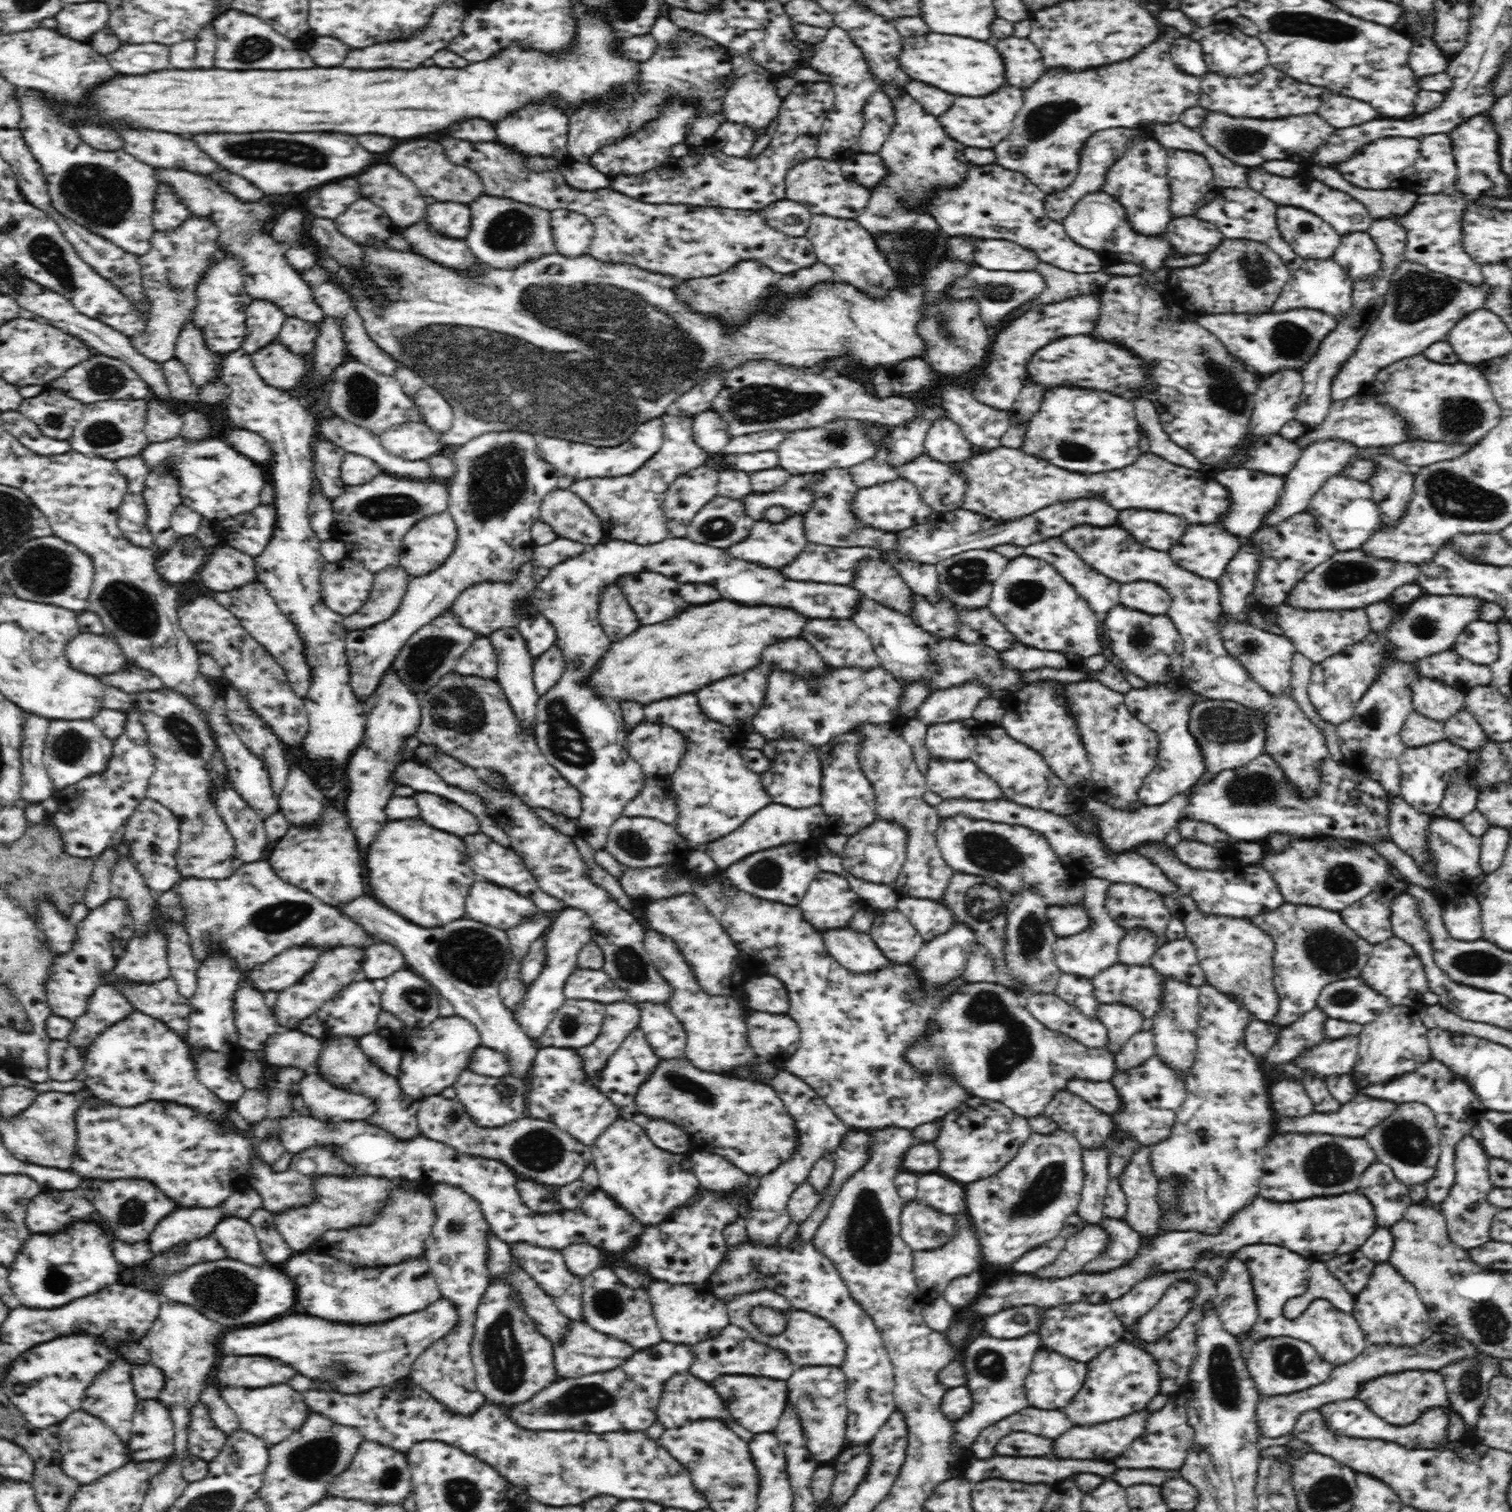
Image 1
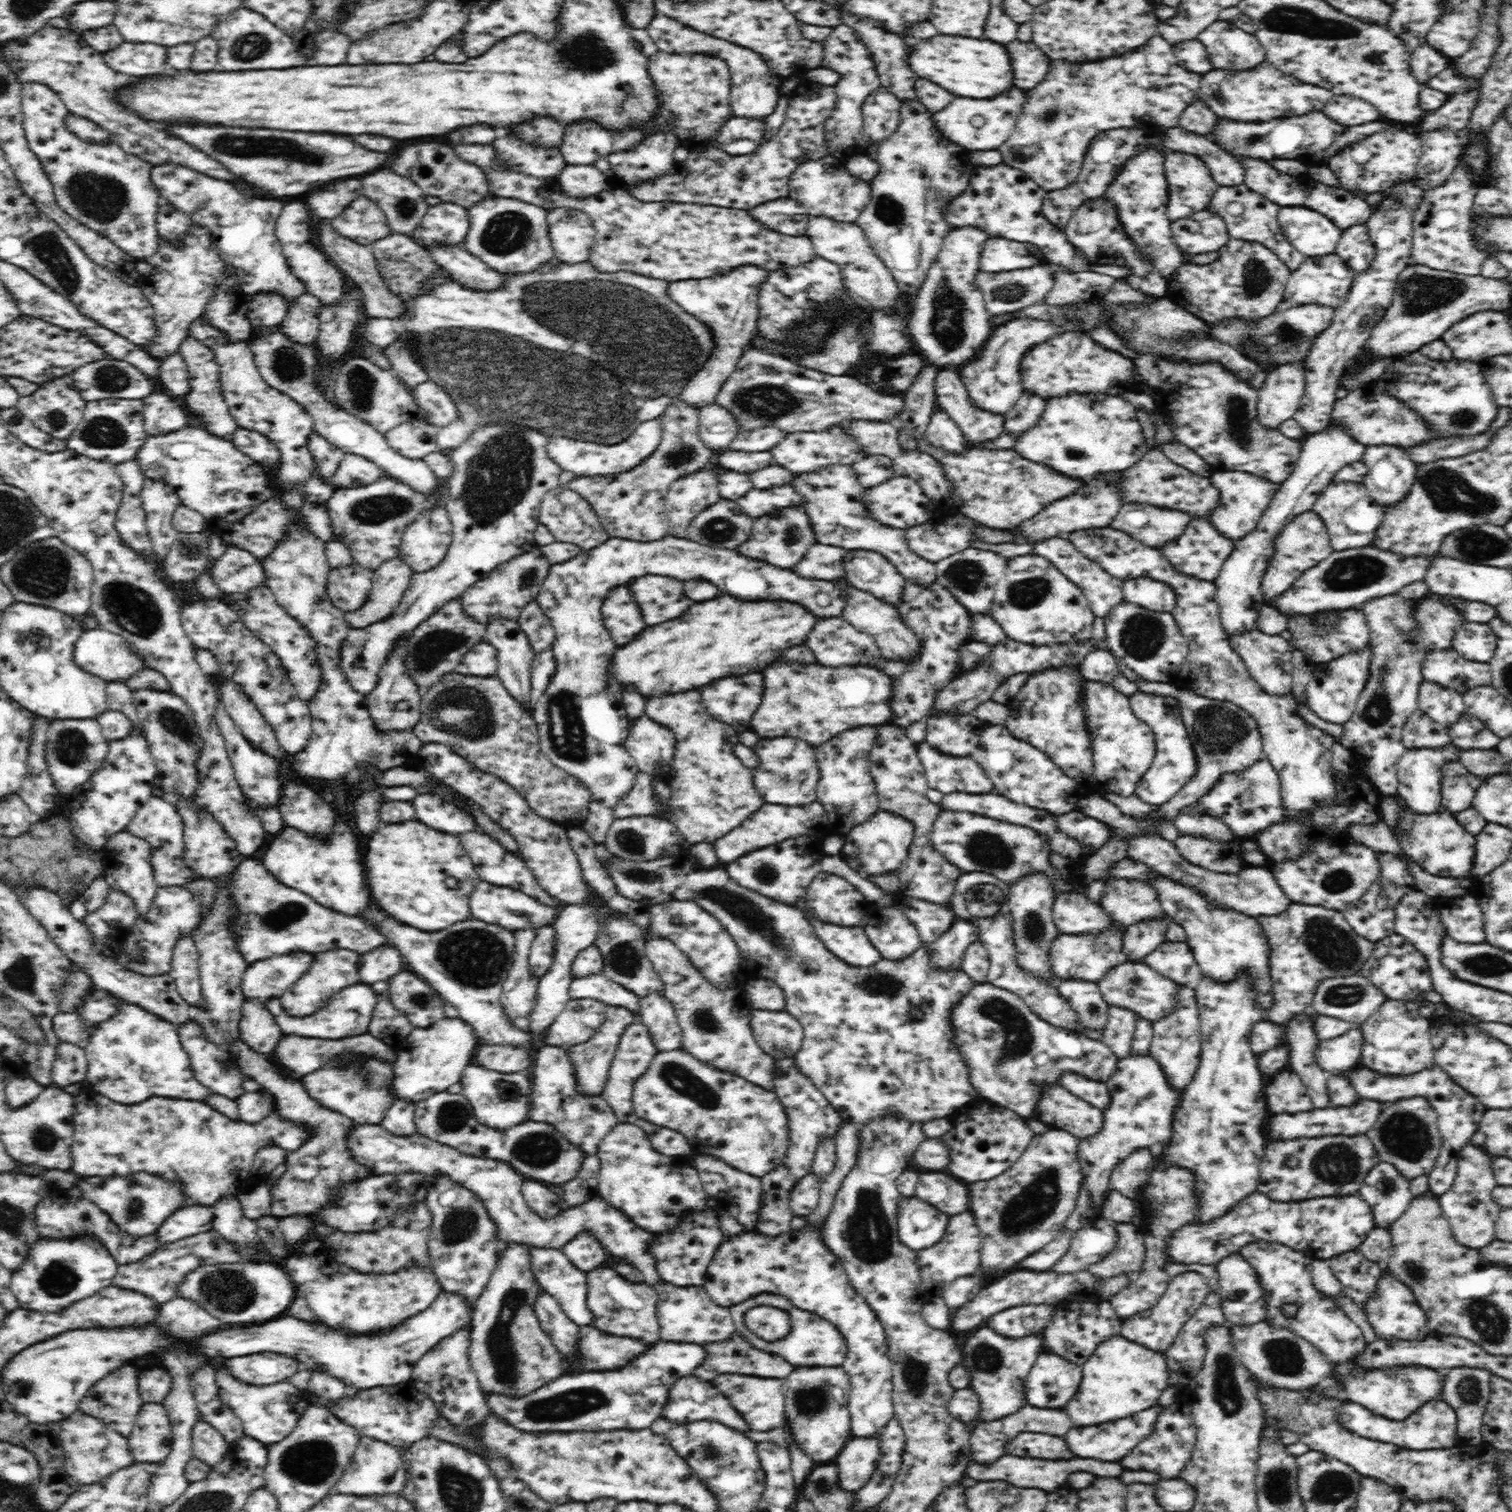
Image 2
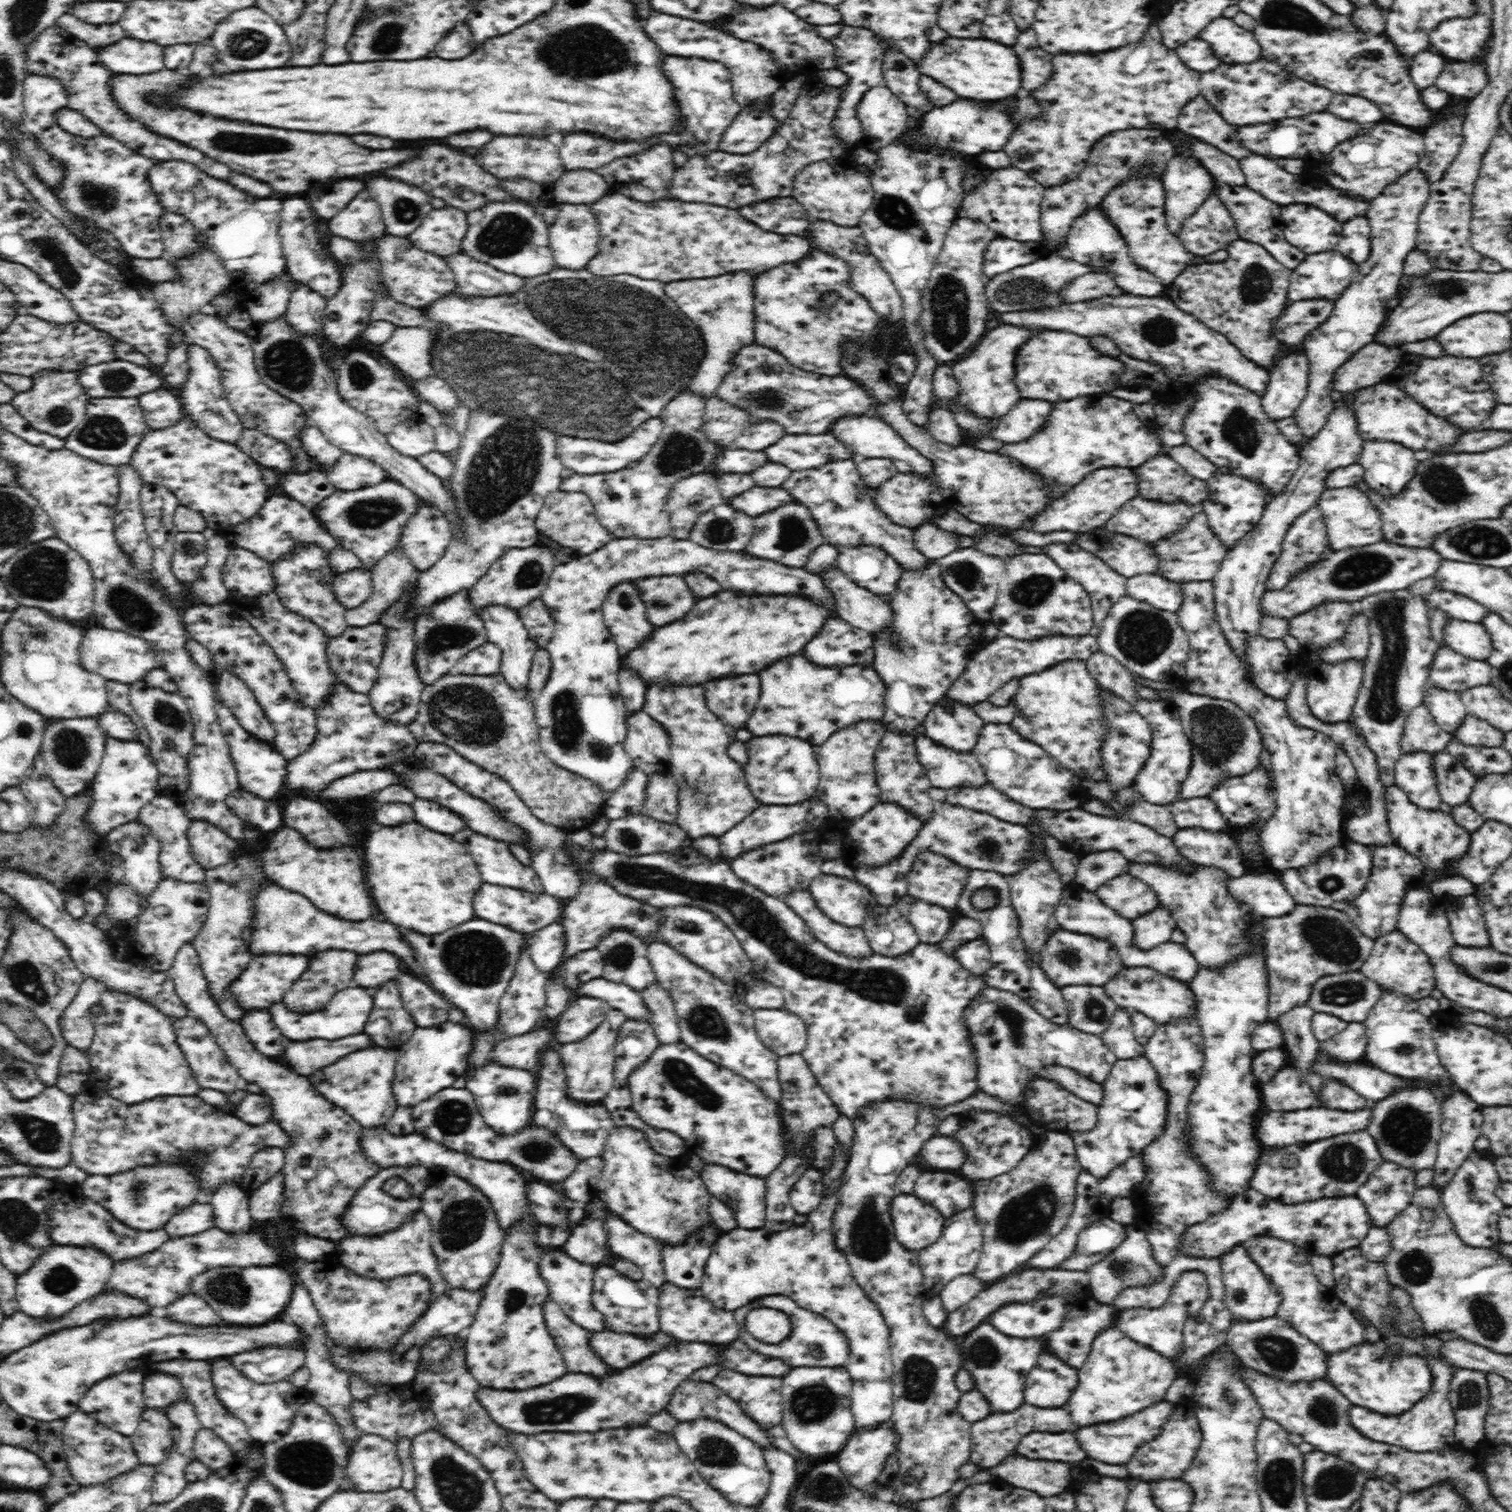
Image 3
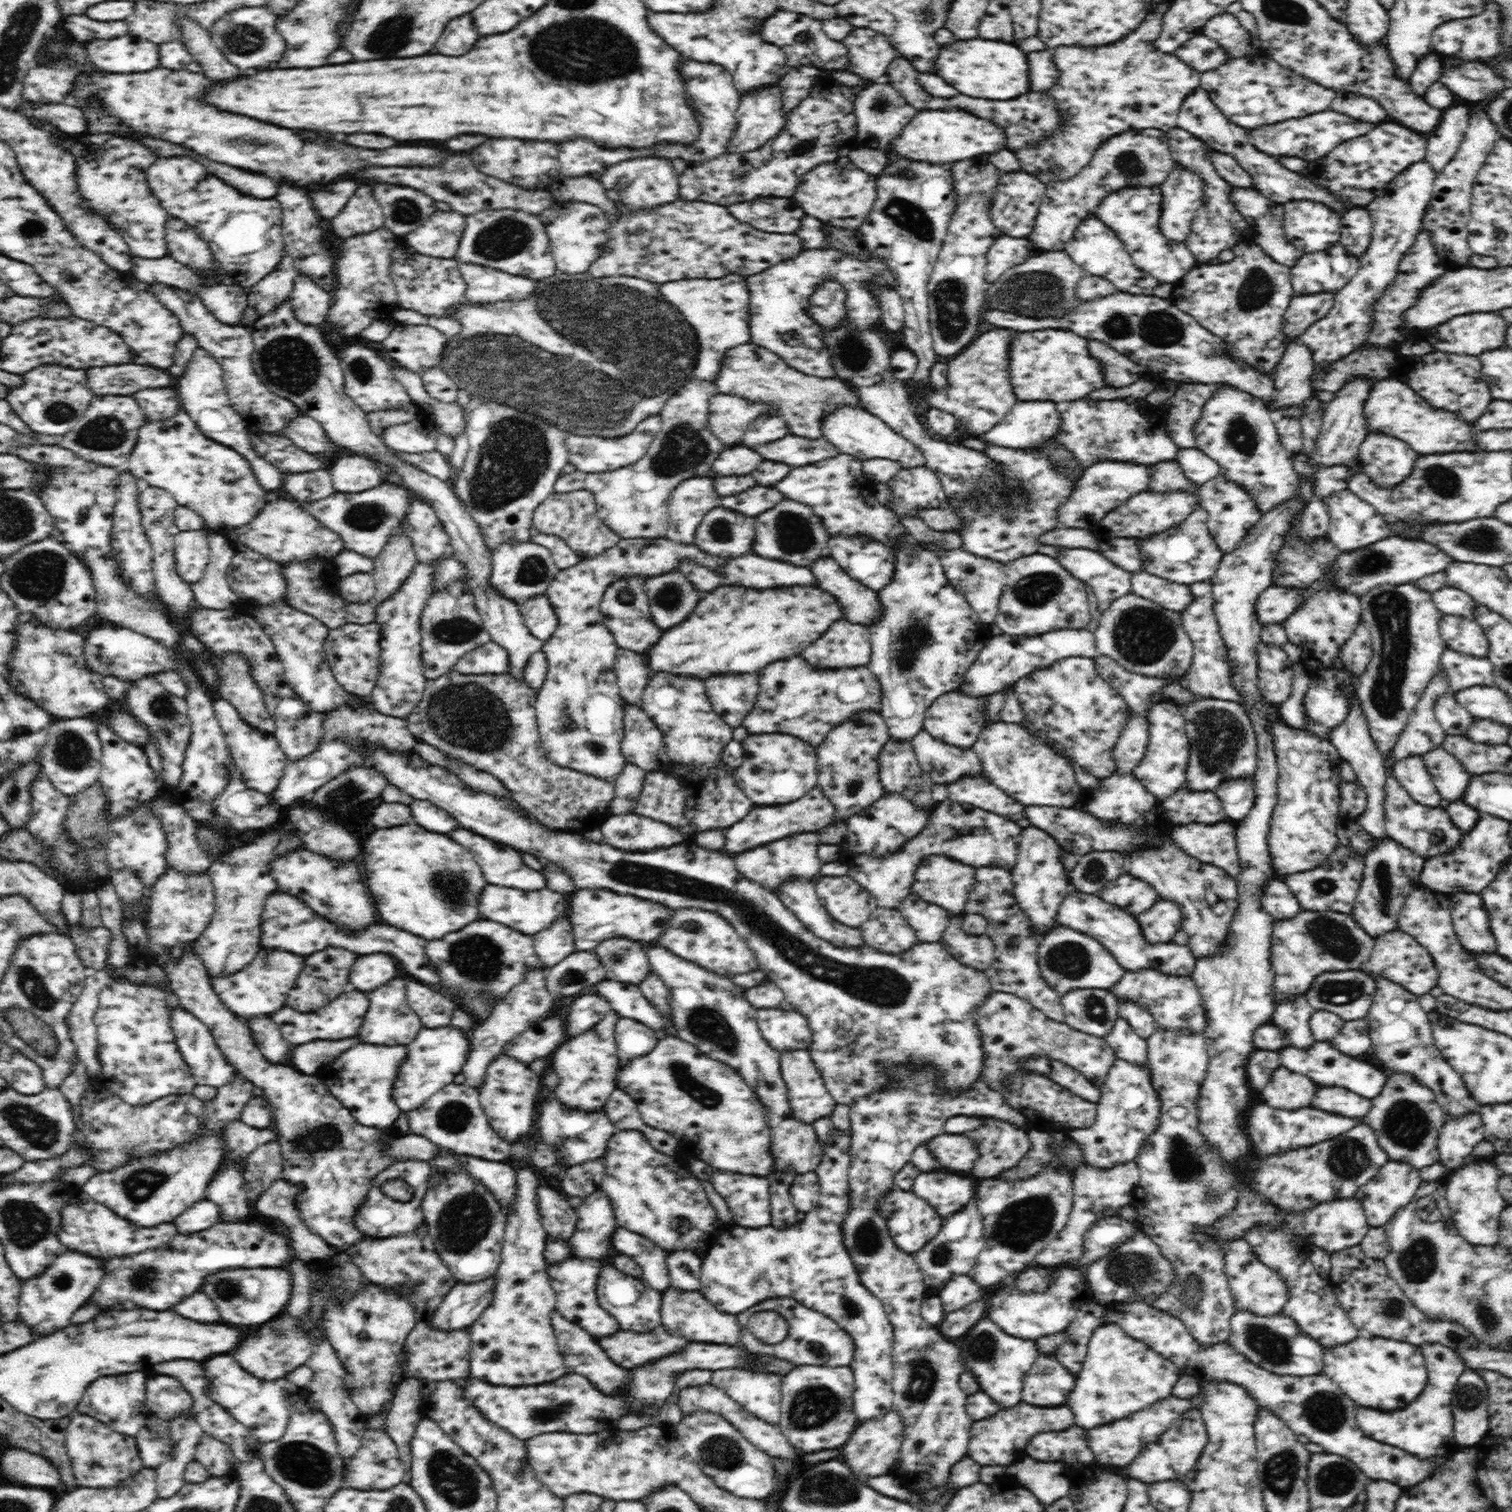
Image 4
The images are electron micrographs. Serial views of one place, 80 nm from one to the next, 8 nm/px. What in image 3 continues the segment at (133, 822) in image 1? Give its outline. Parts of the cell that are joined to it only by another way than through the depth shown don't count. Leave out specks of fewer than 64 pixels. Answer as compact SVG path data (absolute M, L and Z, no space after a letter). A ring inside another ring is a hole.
M157 795L139 811L137 820L150 829L150 833L158 839L158 843L162 847L158 860L164 879L171 878L182 882L203 882L205 880L206 870L191 856L192 849L190 849L190 841L188 841L188 827L191 819L187 817L182 807L177 805L170 797Z

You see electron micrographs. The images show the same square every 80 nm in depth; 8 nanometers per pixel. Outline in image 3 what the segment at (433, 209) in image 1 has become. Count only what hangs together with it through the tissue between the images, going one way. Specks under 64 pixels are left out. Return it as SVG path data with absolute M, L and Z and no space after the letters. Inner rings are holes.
M446 205L442 210L432 210L426 222L410 234L410 240L418 240L424 251L445 257L460 252L467 230L467 212Z

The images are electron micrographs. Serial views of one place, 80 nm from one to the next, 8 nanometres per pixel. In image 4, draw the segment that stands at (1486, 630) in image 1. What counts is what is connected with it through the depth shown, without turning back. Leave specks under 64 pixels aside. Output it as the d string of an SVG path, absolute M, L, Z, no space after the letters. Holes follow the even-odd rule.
M1443 614L1439 622L1439 633L1448 648L1468 656L1487 658L1488 639L1475 620Z

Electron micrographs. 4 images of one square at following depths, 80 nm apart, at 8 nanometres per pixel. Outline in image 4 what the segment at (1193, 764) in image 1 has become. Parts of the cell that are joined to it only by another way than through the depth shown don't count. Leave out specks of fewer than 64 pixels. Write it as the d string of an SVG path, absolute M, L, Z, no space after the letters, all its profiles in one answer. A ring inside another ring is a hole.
M1160 700L1147 708L1145 716L1149 722L1148 746L1144 758L1133 771L1136 779L1154 794L1158 802L1173 796L1185 786L1187 766L1190 756L1190 741L1185 731L1185 718L1182 708L1169 700Z

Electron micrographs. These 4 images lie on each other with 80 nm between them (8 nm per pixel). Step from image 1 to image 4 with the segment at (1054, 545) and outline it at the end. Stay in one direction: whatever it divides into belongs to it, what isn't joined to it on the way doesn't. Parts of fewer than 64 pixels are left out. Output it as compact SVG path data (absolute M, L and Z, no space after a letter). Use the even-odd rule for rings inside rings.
M1063 548L1056 556L1070 575L1092 587L1099 612L1104 612L1117 598L1131 592L1128 574L1095 550Z

